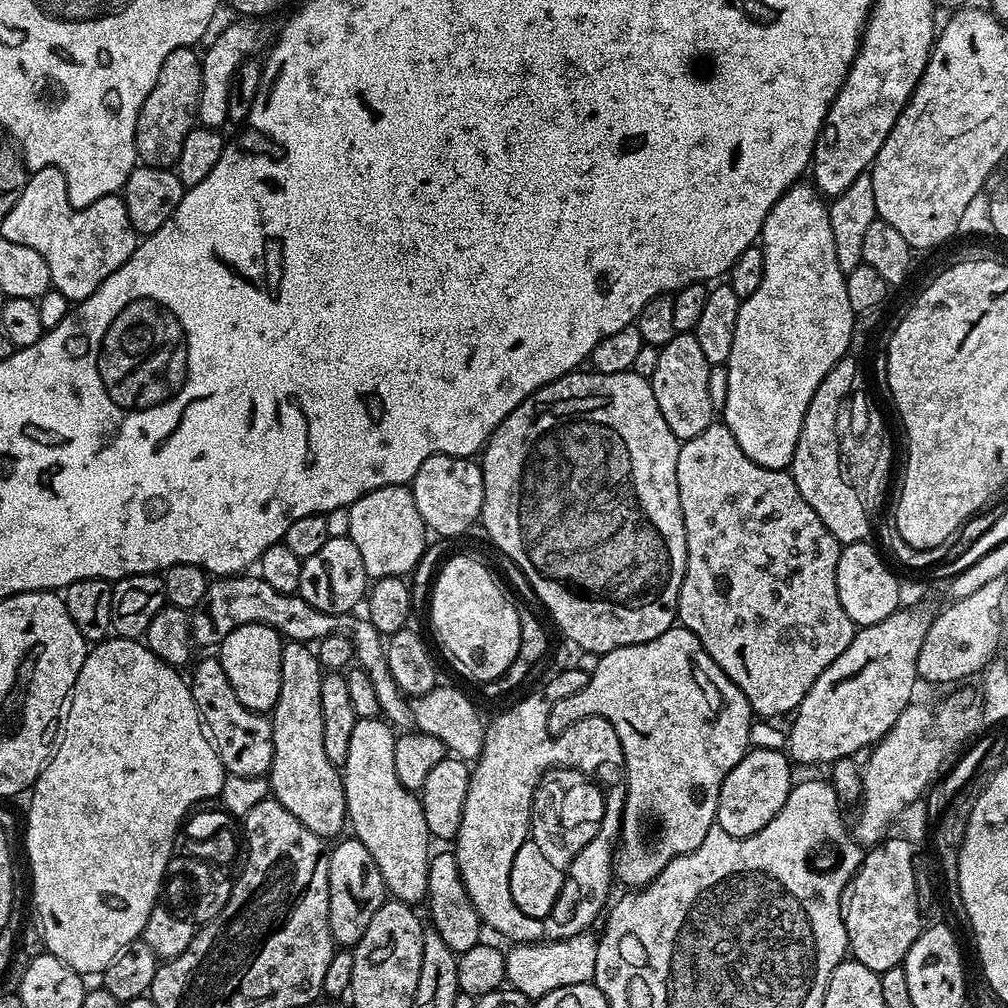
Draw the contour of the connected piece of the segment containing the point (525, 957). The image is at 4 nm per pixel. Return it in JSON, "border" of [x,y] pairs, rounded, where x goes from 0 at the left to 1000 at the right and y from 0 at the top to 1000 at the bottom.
{"border":[[[586,924],[574,925],[572,929],[566,929],[561,933],[541,932],[535,937],[512,937],[503,941],[500,949],[502,958],[502,972],[507,979],[512,980],[518,986],[522,986],[525,992],[531,994],[537,988],[546,986],[546,982],[558,982],[558,978],[573,978],[574,976],[586,976],[591,970],[591,955],[593,954],[593,933]]]}

